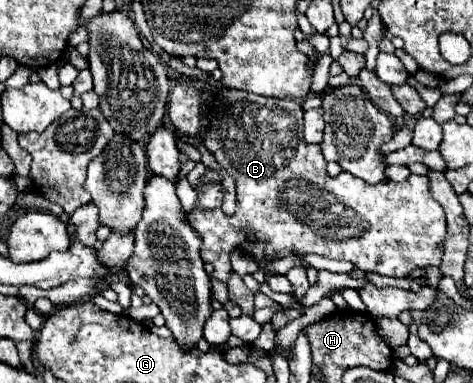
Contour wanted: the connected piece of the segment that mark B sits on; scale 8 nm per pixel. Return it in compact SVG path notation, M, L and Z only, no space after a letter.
M221 89L219 95L215 97L215 107L209 113L209 129L203 137L205 147L213 153L213 157L217 159L219 165L233 165L227 167L227 173L235 179L237 183L237 213L233 217L227 217L221 209L215 211L201 211L195 209L193 213L187 215L189 225L199 233L201 237L201 257L205 263L211 263L215 267L213 277L219 281L227 281L229 275L233 273L231 263L229 263L229 253L233 249L243 249L249 255L253 255L255 259L261 261L273 261L273 259L281 259L287 255L305 255L305 253L315 253L327 259L337 259L337 261L349 261L353 263L357 269L361 271L373 271L379 275L387 275L387 277L405 277L409 275L413 269L425 269L425 267L439 267L441 265L441 255L443 255L443 239L445 239L445 213L441 209L439 203L435 203L435 199L429 195L429 179L427 175L409 175L403 183L377 183L377 185L369 185L363 179L357 179L349 173L339 173L337 177L329 177L327 175L327 161L321 155L319 145L307 145L303 141L303 109L297 101L293 99L269 99L263 95L253 95L247 91L239 91L239 89Z

